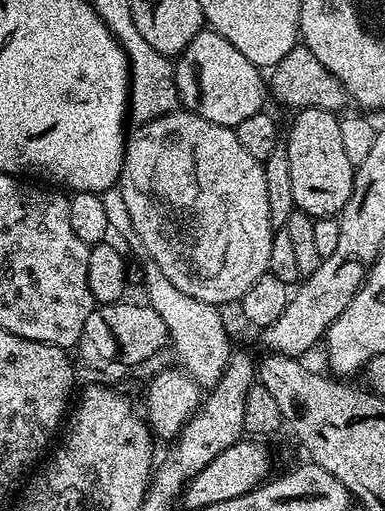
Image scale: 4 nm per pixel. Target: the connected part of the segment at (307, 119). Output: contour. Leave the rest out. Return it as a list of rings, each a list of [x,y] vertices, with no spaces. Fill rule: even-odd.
[[[299,109],[292,117],[293,126],[289,133],[287,129],[287,140],[283,148],[291,163],[291,191],[295,194],[295,206],[314,219],[337,217],[347,199],[351,199],[355,172],[341,142],[338,114],[322,109]]]

